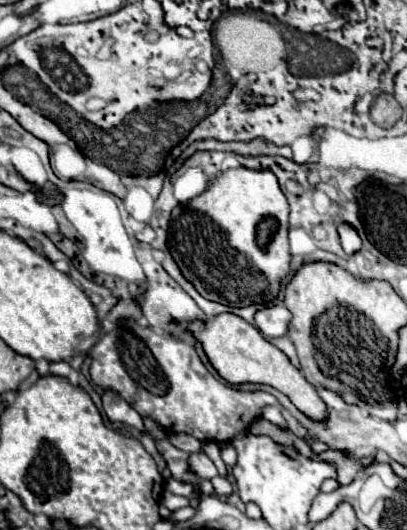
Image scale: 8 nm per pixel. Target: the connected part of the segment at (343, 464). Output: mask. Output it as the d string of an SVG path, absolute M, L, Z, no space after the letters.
M327 449L323 451L317 459L325 459L327 463L333 463L337 467L337 481L341 485L349 485L359 469L363 469L363 463L359 457L355 457L349 451L337 451L337 449Z

